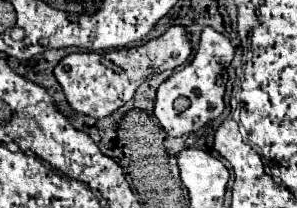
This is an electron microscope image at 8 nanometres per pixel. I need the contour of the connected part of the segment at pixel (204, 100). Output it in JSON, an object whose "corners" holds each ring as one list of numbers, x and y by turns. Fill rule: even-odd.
{"corners":[[206,27,202,31,200,47,198,47,194,59,188,65,184,65,180,71,170,75,156,91,154,115,160,123,160,127,168,135,180,137,180,135,198,131,200,127,204,127,208,121,216,119,222,113,222,109,224,109,224,89,226,89,226,79,228,79,226,69,228,69,232,57,234,57,234,47,230,45,228,37,224,37,222,33,218,33,212,27],[180,95,186,95,190,99,190,107,182,113,176,113,172,103]]}

